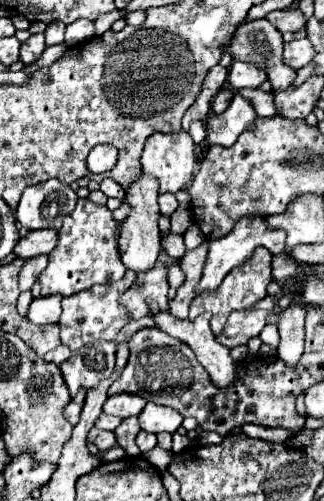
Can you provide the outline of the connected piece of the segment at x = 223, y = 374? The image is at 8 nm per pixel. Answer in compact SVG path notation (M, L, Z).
M156 312L156 318L154 320L156 320L156 324L158 324L160 330L164 330L166 334L170 334L172 338L178 338L178 340L186 342L192 348L192 352L196 354L198 362L208 370L214 386L218 386L218 388L230 388L230 386L234 386L234 382L238 378L238 370L236 370L238 368L238 362L230 356L230 350L224 344L220 344L216 340L216 336L212 334L210 324L208 324L208 314L202 314L194 322L190 322L190 320L174 318L168 312Z

